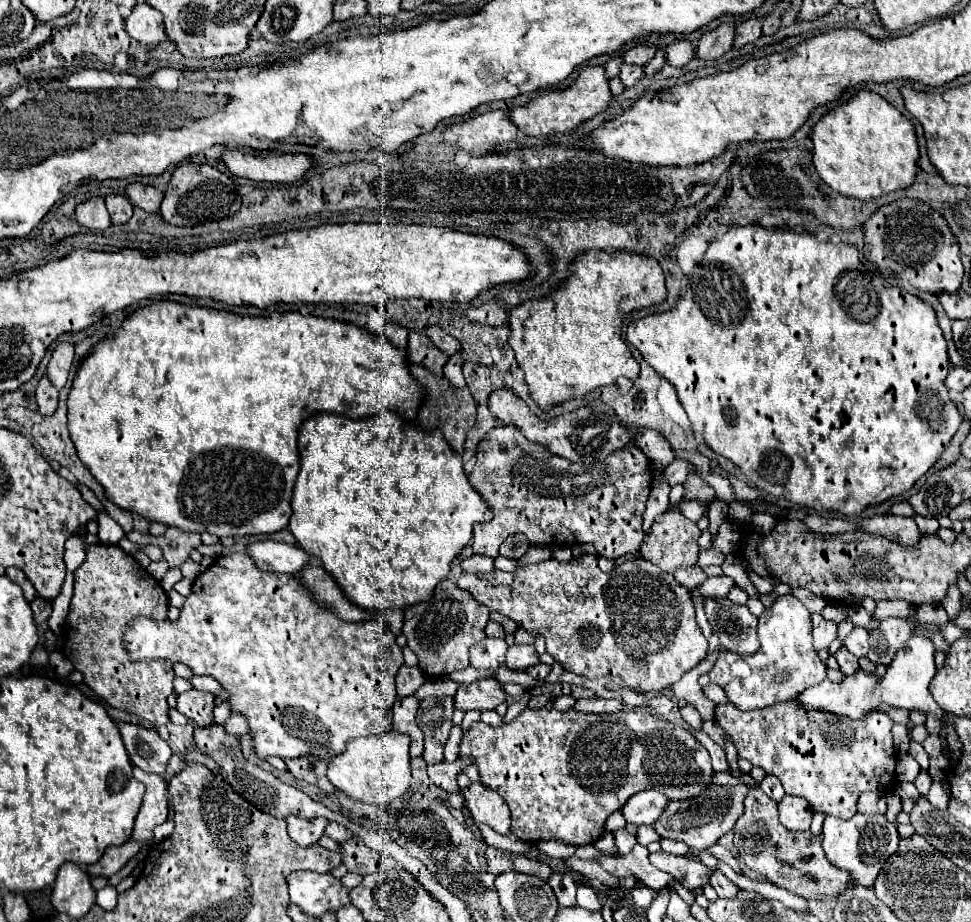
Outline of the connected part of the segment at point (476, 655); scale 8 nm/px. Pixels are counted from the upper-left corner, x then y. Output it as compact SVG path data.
M484 638L470 648L470 666L494 670L504 666L504 656L508 652L508 644L504 638Z

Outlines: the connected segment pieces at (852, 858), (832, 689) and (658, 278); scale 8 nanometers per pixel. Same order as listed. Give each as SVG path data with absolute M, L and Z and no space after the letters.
M854 814L850 820L840 820L828 816L822 828L822 848L826 858L848 872L852 872L852 884L872 886L882 864L888 860L890 854L896 852L900 842L898 830L894 822L888 822L886 814Z
M912 636L908 640L908 646L902 648L892 664L888 666L886 674L882 678L876 678L876 674L868 674L864 670L858 670L852 676L844 676L842 682L830 682L830 680L822 680L820 684L806 688L796 700L806 708L818 708L818 710L826 710L826 712L834 712L840 716L848 716L848 718L864 718L868 712L878 710L878 706L894 706L894 708L902 708L902 710L920 710L924 714L938 714L942 716L942 708L936 704L936 700L932 698L928 684L932 682L934 674L936 674L936 664L934 664L934 644L932 640L924 638L924 636Z
M592 248L588 252L578 254L570 262L570 276L564 282L560 282L554 292L550 292L544 298L532 300L532 306L530 302L524 302L520 306L510 308L508 312L510 320L508 344L516 352L518 366L524 370L524 378L530 388L532 400L542 410L548 410L554 404L578 398L598 386L614 384L620 376L634 380L640 372L640 366L622 340L620 322L632 310L660 304L664 298L666 298L666 286L658 260L624 250L608 252Z

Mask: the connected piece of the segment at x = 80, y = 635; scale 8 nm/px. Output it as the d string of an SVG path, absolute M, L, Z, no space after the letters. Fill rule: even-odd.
M104 544L86 550L86 560L74 574L74 596L66 618L66 656L104 702L132 712L156 728L170 722L166 700L174 694L172 680L176 674L170 660L130 662L124 648L124 626L138 616L160 622L166 620L166 612L168 596L164 588L130 554Z

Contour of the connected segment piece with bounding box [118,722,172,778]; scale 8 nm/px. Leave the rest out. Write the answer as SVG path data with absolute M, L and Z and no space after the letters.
M120 722L118 726L132 764L144 772L152 772L164 778L168 760L172 756L168 742L164 742L154 728L144 728L128 722Z

